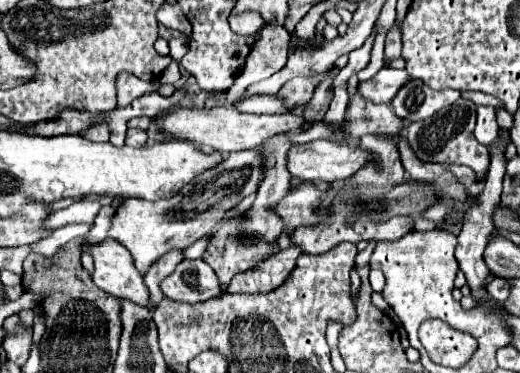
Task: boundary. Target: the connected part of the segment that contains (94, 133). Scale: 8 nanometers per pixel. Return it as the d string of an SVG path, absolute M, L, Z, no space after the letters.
M101 122L101 124L97 124L97 126L93 126L93 128L85 130L85 132L81 132L81 136L89 138L93 142L107 142L109 140L109 128L107 128L105 122Z

